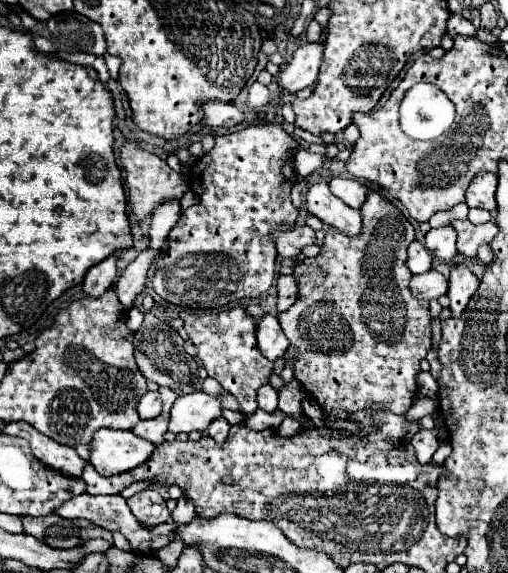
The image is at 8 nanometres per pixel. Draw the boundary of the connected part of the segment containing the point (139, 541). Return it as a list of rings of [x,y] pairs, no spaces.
[[[78,495],[70,501],[66,501],[62,507],[56,509],[56,515],[64,517],[64,519],[88,519],[92,521],[94,525],[106,529],[106,531],[120,531],[132,545],[132,551],[134,553],[156,553],[158,549],[166,547],[170,543],[170,537],[158,537],[158,535],[152,535],[150,531],[146,531],[144,527],[138,525],[136,517],[130,513],[126,501],[120,497],[120,495],[104,495],[104,497],[90,497],[90,495]]]

